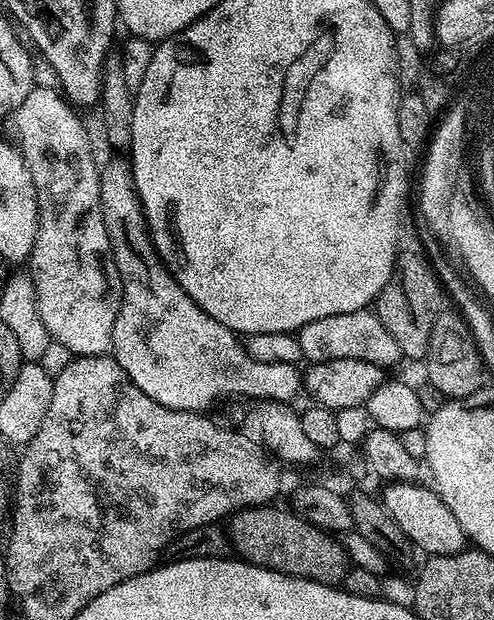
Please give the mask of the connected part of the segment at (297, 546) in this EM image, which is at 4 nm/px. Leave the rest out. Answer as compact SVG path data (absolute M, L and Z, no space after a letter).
M276 507L243 508L227 521L226 531L232 539L235 555L247 564L294 578L319 584L343 585L344 575L350 567L343 543L335 535L323 532L287 507Z

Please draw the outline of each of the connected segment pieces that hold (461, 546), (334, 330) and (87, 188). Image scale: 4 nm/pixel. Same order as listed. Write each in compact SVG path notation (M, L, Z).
M392 482L382 495L384 509L402 530L409 545L418 547L428 556L449 556L465 551L466 537L458 518L450 514L450 506L431 487L419 488L416 482Z
M372 310L318 318L300 328L298 339L301 357L308 362L358 358L362 362L374 362L380 368L388 370L391 369L391 364L401 363L402 360L398 342L394 342L394 338L390 338L386 326L382 326L382 322Z
M34 86L30 90L30 94L26 94L26 98L22 102L22 106L18 106L18 110L12 113L11 123L16 123L16 136L20 155L24 157L24 169L30 174L32 185L36 191L36 237L32 243L32 254L30 257L30 273L34 284L34 294L37 296L38 314L41 315L42 323L46 326L51 339L60 343L71 353L73 357L78 356L102 356L112 351L112 331L114 330L114 318L118 318L118 310L120 304L124 300L122 294L122 278L118 274L118 266L112 257L112 247L110 246L110 238L106 234L106 226L104 225L104 215L102 214L102 205L100 205L100 168L96 164L96 156L92 153L92 144L88 141L88 132L84 129L82 121L76 117L76 112L71 103L55 87L40 88Z

